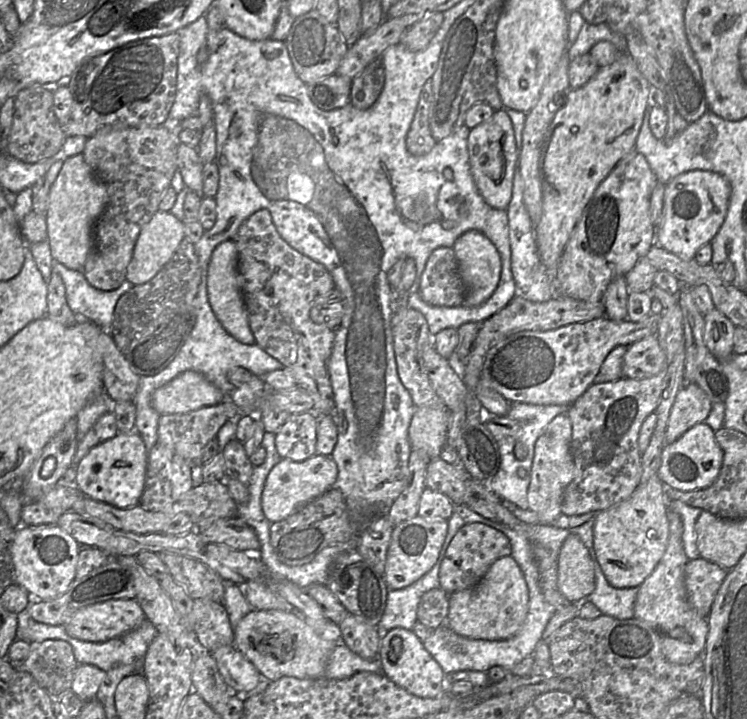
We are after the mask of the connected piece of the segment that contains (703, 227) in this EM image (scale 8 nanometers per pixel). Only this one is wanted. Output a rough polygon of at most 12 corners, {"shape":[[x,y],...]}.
{"shape":[[692,170],[666,184],[655,244],[683,260],[720,230],[731,187]]}

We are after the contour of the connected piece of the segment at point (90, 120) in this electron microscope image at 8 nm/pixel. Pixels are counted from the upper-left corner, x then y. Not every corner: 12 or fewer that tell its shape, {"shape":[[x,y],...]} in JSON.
{"shape":[[176,32],[82,62],[65,137],[166,123]]}

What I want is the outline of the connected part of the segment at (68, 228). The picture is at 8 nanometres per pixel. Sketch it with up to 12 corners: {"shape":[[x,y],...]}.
{"shape":[[64,160],[45,212],[53,261],[82,271],[105,185]]}

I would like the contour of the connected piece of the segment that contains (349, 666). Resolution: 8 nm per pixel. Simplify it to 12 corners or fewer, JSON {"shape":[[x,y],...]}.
{"shape":[[345,644],[329,653],[324,676],[345,679],[381,673],[381,662],[364,659]]}

